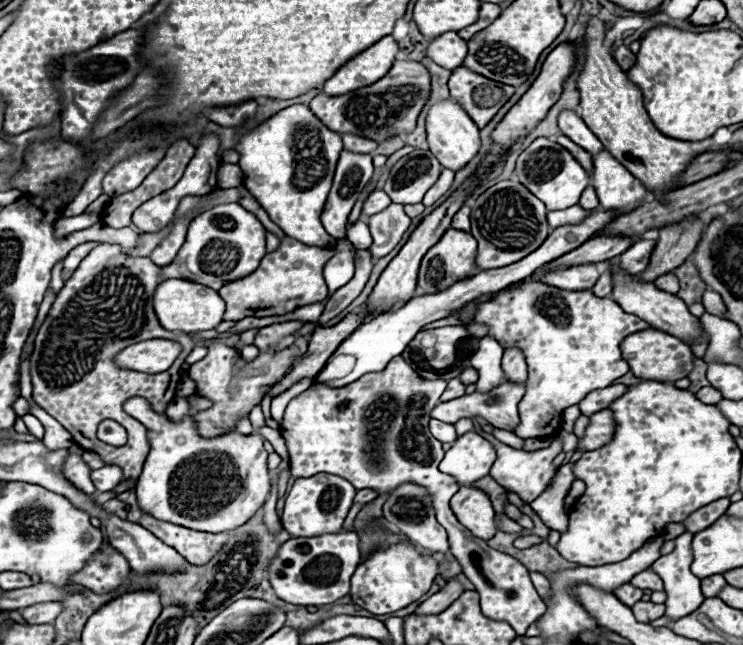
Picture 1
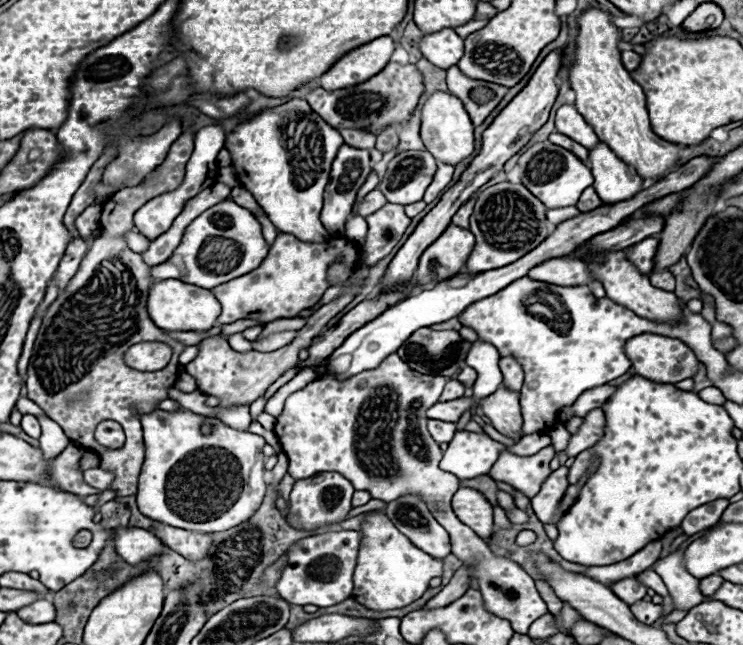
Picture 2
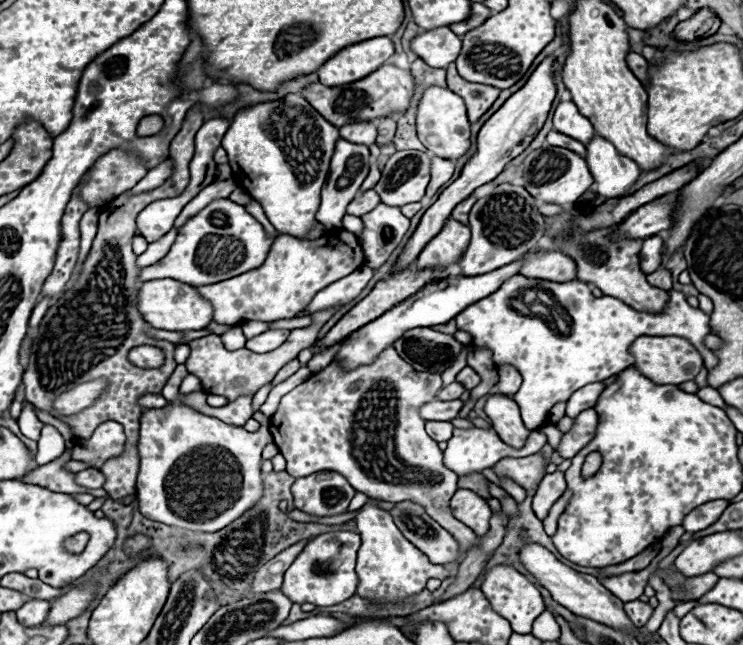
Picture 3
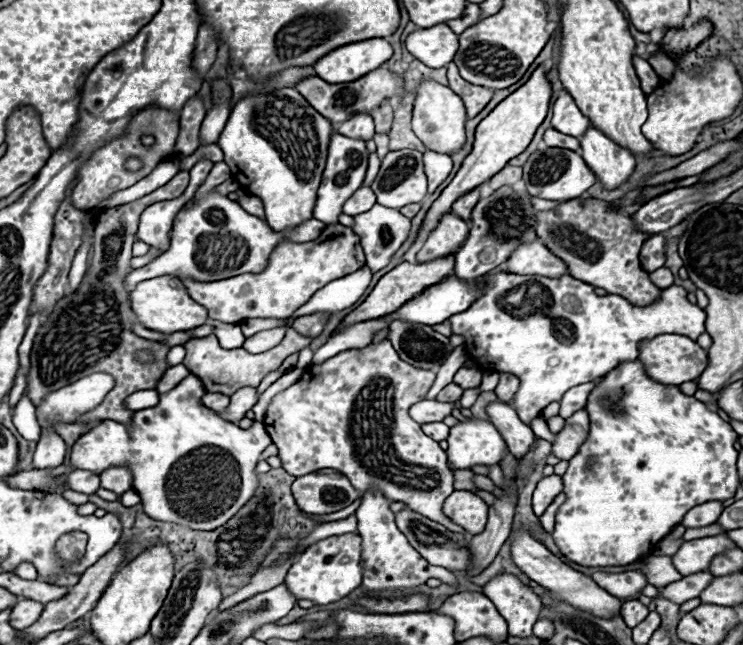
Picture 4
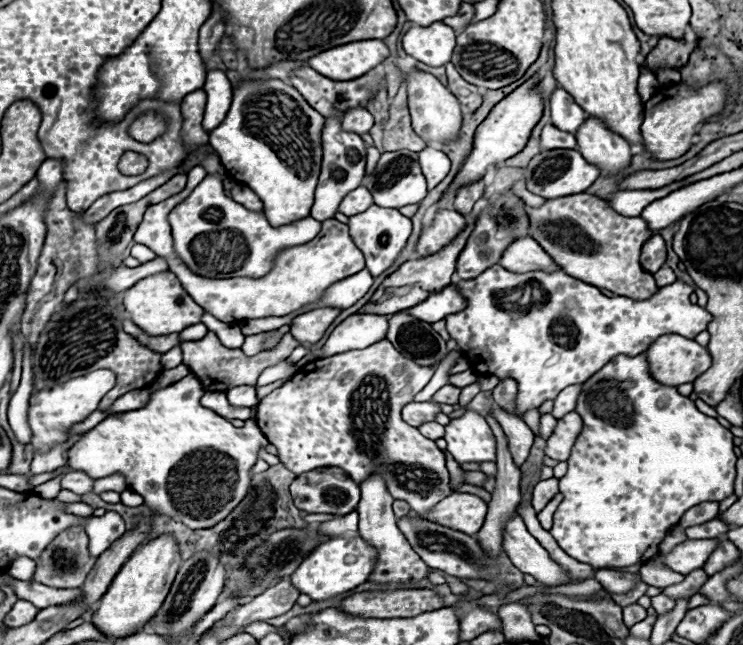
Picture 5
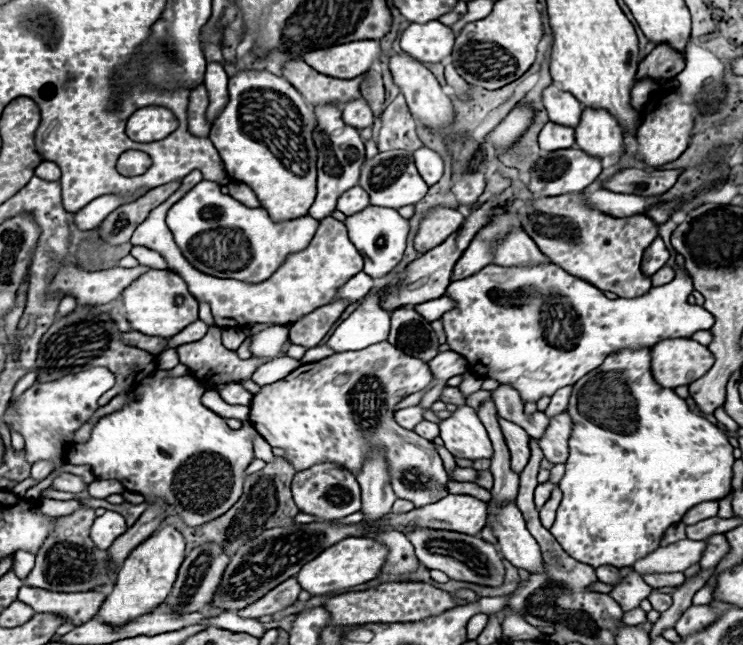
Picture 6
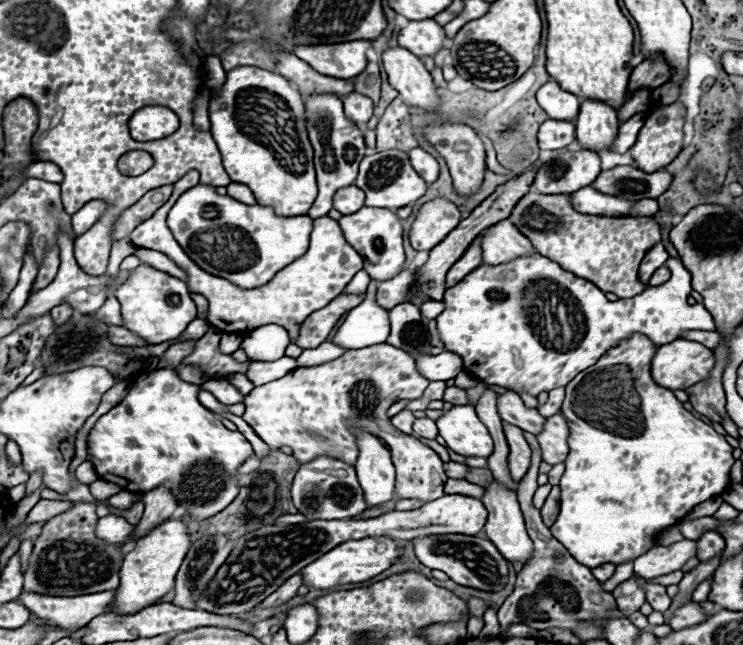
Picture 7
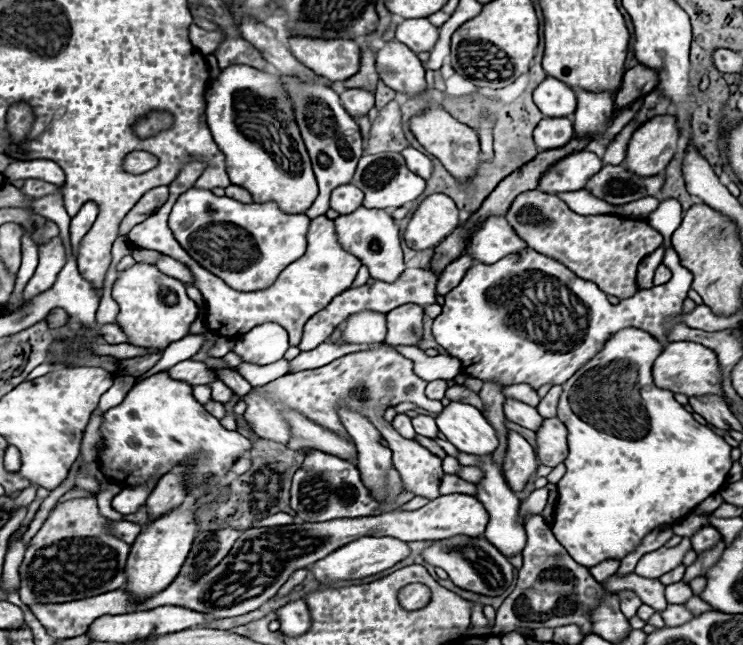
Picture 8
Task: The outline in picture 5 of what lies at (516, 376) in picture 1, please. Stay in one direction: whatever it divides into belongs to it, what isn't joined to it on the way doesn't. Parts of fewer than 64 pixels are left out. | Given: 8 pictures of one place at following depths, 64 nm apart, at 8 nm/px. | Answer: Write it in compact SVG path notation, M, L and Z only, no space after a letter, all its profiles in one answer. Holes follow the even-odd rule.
M510 378L508 380L500 380L500 384L492 390L496 406L500 406L500 408L504 408L506 412L512 412L512 414L516 414L517 393L517 382L510 380Z

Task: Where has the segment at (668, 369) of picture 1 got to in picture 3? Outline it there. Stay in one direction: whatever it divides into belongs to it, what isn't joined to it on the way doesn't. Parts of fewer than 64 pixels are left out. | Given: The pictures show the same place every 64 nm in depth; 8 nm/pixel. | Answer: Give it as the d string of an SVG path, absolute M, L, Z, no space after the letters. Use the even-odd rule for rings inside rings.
M640 336L632 344L632 356L636 358L634 366L656 384L682 384L694 380L704 368L700 352L680 336Z

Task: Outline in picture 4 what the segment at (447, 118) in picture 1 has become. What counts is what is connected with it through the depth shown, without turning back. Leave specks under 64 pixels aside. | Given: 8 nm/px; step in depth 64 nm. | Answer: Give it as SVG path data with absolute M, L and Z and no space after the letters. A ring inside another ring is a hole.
M422 80L418 84L416 98L414 98L414 110L412 110L412 130L424 142L428 150L436 150L442 154L452 154L460 150L462 144L466 142L464 118L466 118L464 102L448 86L442 86L436 80Z

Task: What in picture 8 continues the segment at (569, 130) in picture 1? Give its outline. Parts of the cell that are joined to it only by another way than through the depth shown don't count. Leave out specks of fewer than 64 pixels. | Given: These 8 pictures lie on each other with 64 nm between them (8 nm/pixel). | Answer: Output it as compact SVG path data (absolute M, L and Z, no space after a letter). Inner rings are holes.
M548 76L534 90L534 102L548 118L570 116L576 110L576 94L564 82Z

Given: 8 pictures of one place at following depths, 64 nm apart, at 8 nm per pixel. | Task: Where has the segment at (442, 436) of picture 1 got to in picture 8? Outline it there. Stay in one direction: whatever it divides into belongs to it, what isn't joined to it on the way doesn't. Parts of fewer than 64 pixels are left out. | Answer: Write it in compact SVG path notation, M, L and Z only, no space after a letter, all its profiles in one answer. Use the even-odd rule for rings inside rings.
M424 414L414 416L414 418L412 418L412 424L414 424L416 434L420 434L420 436L436 438L436 434L438 434L438 426L436 426L436 422L434 422L432 416L424 416Z

